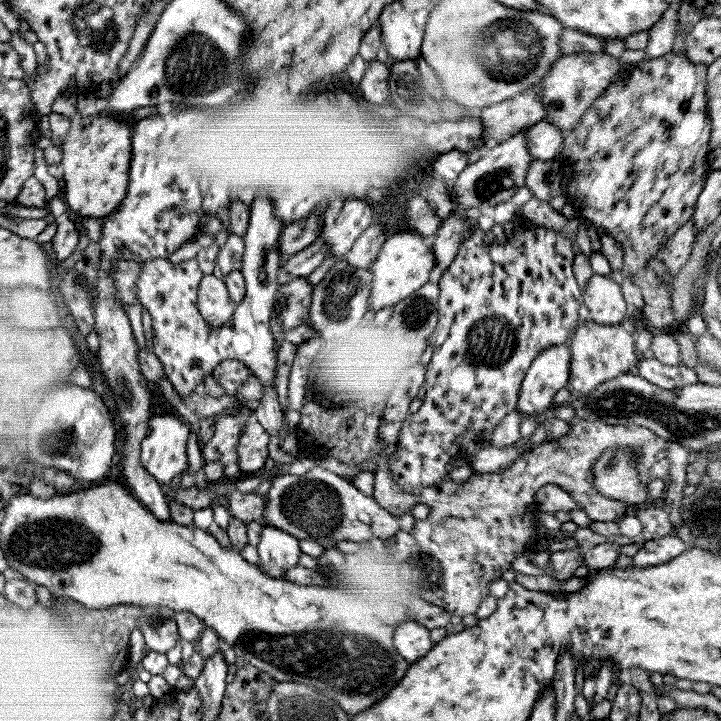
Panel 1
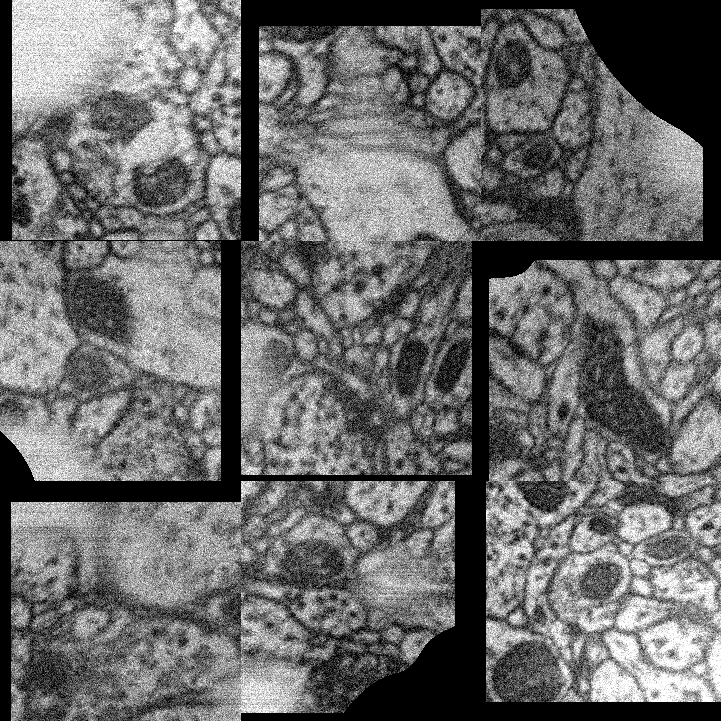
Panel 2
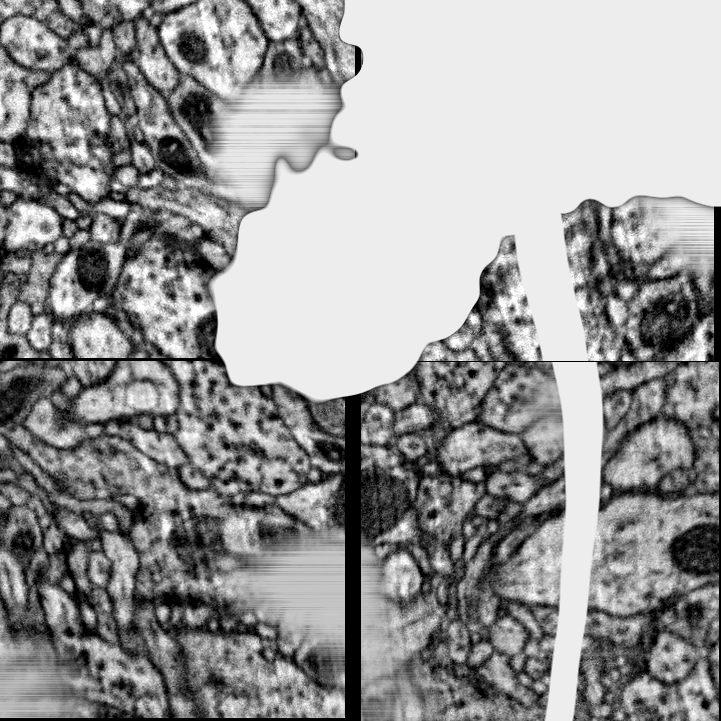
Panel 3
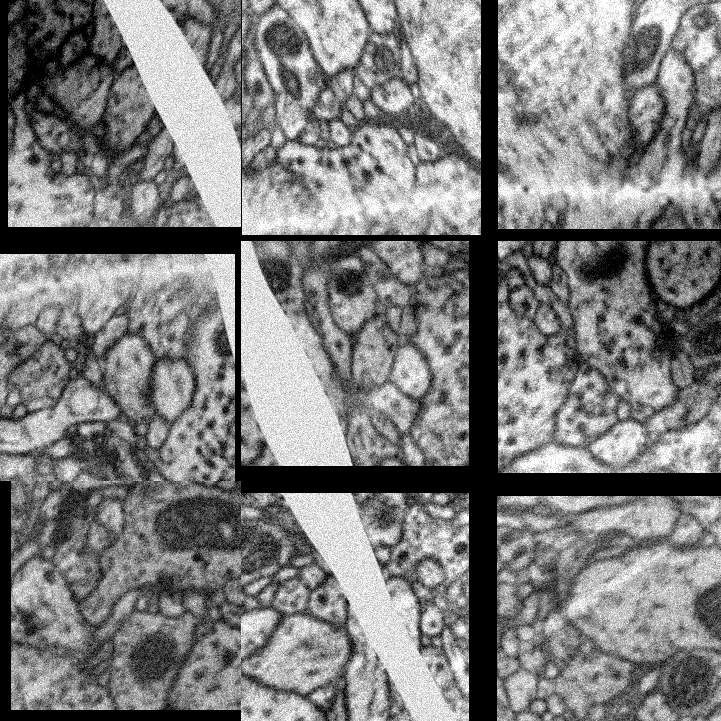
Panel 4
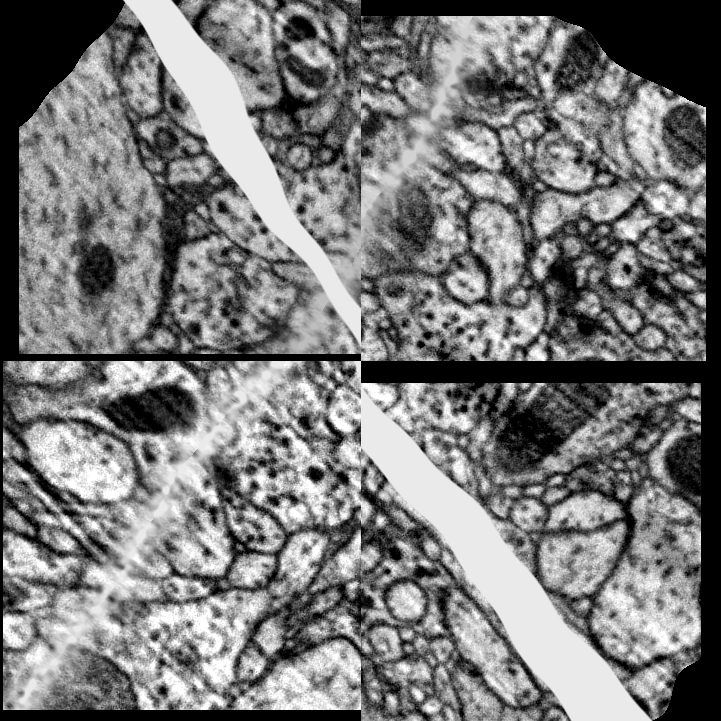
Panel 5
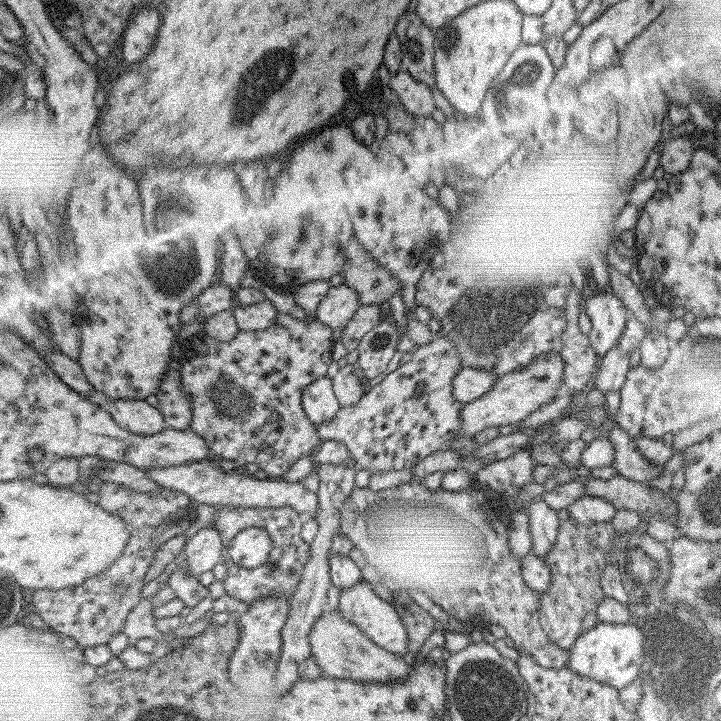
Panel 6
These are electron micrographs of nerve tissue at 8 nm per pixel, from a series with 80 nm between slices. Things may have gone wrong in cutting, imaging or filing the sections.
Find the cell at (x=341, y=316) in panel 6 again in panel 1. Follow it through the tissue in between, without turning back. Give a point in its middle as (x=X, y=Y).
(x=403, y=268)

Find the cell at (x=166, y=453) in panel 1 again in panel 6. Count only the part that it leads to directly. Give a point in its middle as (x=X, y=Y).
(x=140, y=418)

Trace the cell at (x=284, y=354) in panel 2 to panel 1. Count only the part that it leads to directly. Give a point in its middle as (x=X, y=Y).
(x=605, y=301)

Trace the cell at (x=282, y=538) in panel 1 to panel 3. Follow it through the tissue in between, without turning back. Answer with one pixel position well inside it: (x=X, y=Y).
(x=397, y=577)

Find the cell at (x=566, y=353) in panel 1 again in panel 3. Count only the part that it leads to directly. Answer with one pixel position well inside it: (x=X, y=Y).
(x=141, y=384)

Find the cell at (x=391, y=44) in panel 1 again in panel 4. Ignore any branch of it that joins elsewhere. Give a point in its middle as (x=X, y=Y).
(x=378, y=7)

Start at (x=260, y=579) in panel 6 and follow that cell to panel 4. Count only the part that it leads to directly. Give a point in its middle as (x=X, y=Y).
(x=456, y=548)

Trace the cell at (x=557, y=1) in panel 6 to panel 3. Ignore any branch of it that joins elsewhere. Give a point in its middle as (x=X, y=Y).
(x=157, y=71)

